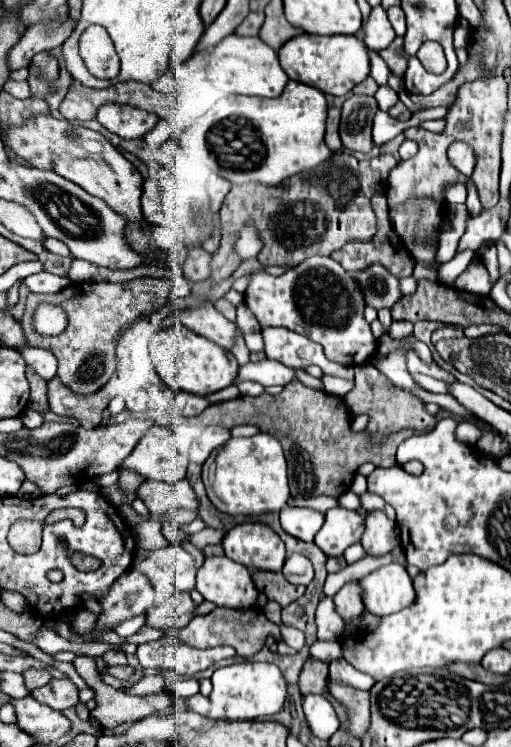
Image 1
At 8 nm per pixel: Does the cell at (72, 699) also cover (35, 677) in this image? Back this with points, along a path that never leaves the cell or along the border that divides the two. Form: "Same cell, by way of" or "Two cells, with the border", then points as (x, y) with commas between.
Two cells, with the border (32, 693), (36, 688), (41, 688), (42, 686), (45, 686), (50, 680), (52, 680), (52, 678)

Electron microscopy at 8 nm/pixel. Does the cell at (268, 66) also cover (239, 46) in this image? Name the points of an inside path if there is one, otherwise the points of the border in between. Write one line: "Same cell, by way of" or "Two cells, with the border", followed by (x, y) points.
Same cell, by way of (265, 69)

